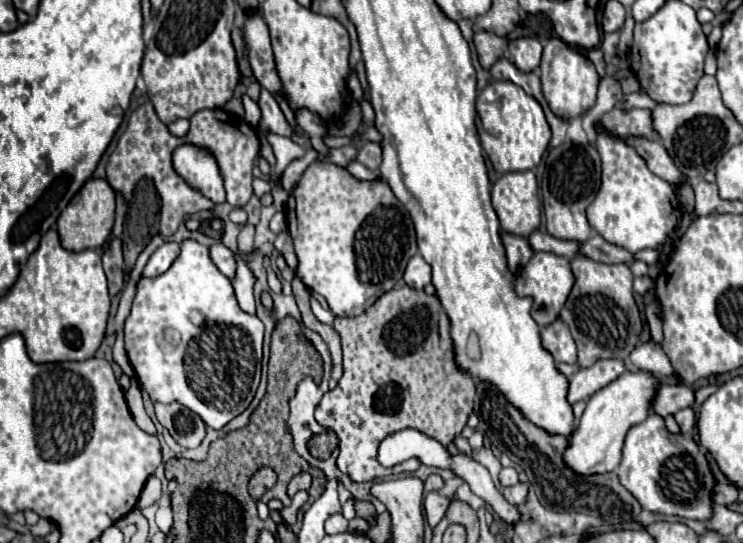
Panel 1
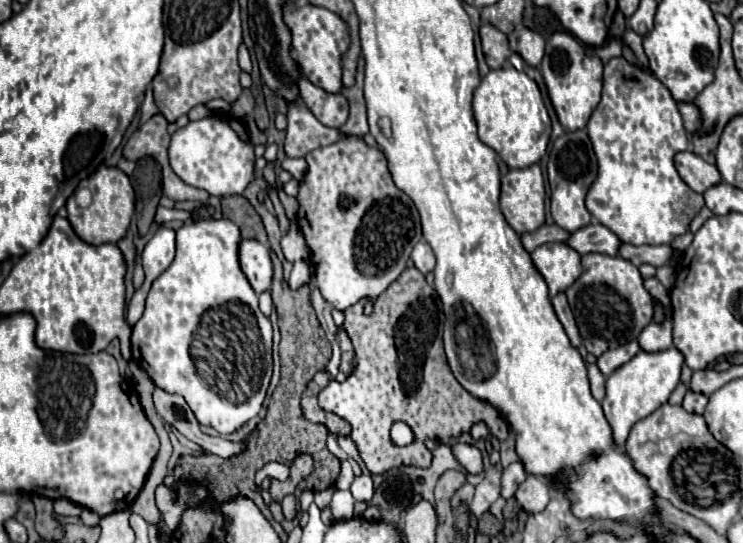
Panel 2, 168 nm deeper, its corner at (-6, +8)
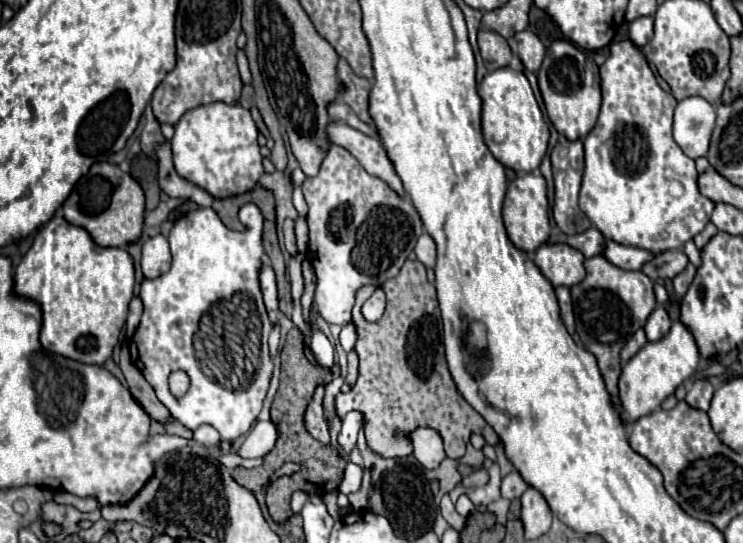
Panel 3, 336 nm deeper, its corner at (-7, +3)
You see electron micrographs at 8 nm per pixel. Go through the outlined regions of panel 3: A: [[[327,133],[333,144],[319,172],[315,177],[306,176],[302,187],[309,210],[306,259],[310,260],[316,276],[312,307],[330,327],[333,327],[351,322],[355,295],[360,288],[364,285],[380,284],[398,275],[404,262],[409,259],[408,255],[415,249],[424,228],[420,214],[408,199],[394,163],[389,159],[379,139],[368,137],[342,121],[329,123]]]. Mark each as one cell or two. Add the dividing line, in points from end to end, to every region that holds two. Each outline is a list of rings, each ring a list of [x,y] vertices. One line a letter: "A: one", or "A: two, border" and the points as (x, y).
A: two, border (333, 144), (339, 144), (349, 150), (367, 172), (381, 178), (396, 193), (407, 198)

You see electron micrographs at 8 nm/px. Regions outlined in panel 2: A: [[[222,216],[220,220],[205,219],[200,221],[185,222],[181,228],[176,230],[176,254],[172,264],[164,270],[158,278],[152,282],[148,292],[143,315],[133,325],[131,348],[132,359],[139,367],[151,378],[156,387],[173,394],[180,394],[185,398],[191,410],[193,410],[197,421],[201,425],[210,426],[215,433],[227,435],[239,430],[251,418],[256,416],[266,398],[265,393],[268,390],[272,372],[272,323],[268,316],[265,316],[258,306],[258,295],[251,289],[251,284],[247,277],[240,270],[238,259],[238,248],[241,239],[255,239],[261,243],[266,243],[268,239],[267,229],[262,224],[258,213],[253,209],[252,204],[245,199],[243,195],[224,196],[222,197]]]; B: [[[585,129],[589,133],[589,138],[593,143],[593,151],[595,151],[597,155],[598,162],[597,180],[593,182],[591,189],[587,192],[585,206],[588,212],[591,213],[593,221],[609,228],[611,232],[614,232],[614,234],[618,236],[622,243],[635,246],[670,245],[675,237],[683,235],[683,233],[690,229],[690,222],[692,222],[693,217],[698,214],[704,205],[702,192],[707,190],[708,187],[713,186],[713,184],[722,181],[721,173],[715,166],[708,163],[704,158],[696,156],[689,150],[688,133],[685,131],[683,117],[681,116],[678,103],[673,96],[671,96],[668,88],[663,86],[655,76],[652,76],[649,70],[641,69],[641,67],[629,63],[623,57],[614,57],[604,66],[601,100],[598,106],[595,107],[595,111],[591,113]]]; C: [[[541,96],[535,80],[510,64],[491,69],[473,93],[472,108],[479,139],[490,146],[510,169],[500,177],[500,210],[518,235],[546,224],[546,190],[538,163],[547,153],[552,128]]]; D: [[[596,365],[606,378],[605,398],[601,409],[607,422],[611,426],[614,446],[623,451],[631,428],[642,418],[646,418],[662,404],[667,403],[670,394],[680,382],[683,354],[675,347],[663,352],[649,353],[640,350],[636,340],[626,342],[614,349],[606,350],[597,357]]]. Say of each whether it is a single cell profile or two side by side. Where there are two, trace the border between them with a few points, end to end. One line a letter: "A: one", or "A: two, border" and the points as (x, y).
A: two, border (223, 217), (225, 216), (230, 219), (236, 225), (242, 238)
B: two, border (688, 150), (680, 150), (674, 155), (674, 168), (678, 175), (692, 189), (701, 194)
C: two, border (537, 164), (533, 163), (526, 167), (510, 169)
D: two, border (639, 349), (629, 361), (620, 365), (608, 377)

